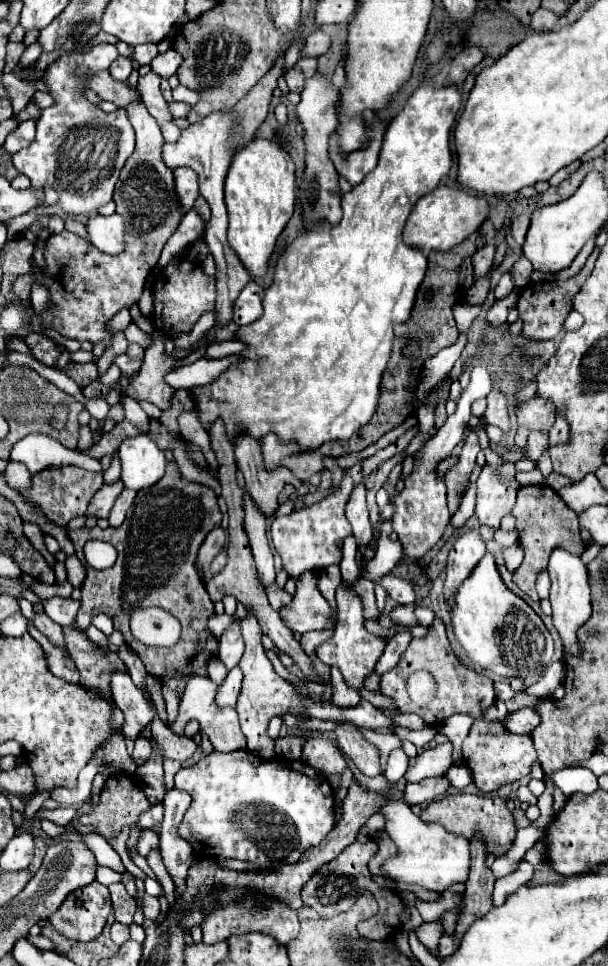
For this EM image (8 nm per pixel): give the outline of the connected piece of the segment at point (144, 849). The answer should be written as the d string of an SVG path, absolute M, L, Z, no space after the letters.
M147 830L147 832L143 832L141 842L139 842L139 854L145 858L145 856L149 856L151 850L159 850L159 836L157 836L157 832Z

